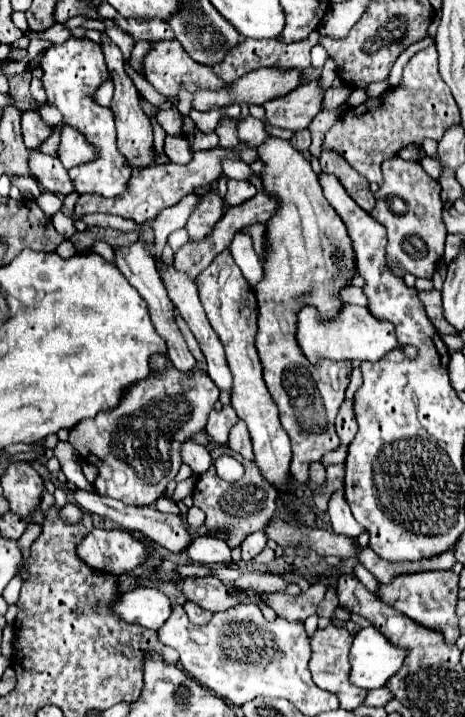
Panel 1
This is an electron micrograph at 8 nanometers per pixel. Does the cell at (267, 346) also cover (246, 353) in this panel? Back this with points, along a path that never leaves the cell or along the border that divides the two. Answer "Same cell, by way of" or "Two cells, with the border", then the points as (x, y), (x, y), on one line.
Two cells, with the border (255, 293), (258, 305), (258, 329), (255, 335), (255, 345), (263, 366), (264, 380), (274, 402)

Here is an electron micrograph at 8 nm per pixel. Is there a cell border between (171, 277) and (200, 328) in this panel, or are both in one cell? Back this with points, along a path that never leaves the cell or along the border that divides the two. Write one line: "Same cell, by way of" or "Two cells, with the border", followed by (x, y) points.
Same cell, by way of (188, 302)

